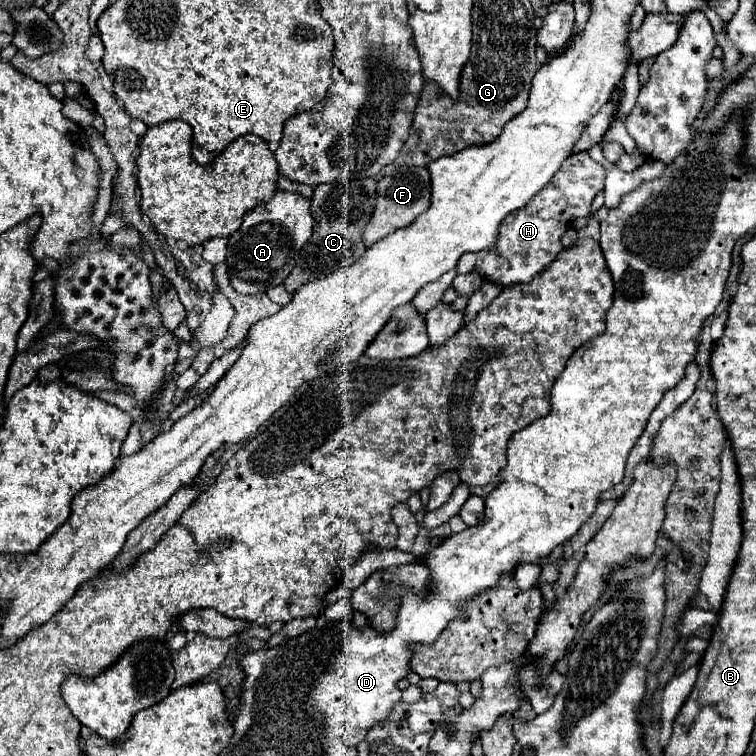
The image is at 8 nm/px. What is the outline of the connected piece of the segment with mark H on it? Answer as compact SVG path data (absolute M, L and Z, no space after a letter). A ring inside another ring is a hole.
M585 151L567 157L549 185L537 193L537 197L533 197L523 209L517 209L505 217L497 245L485 253L465 253L457 263L457 273L477 271L483 279L499 283L501 287L509 287L513 283L529 283L563 249L561 237L571 227L571 223L577 217L591 215L591 201L603 189L603 181L605 169Z

